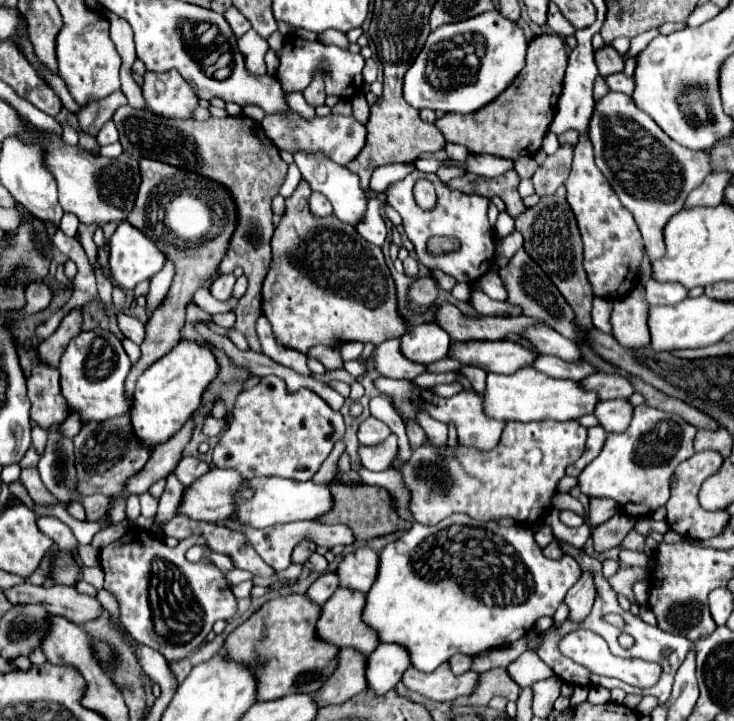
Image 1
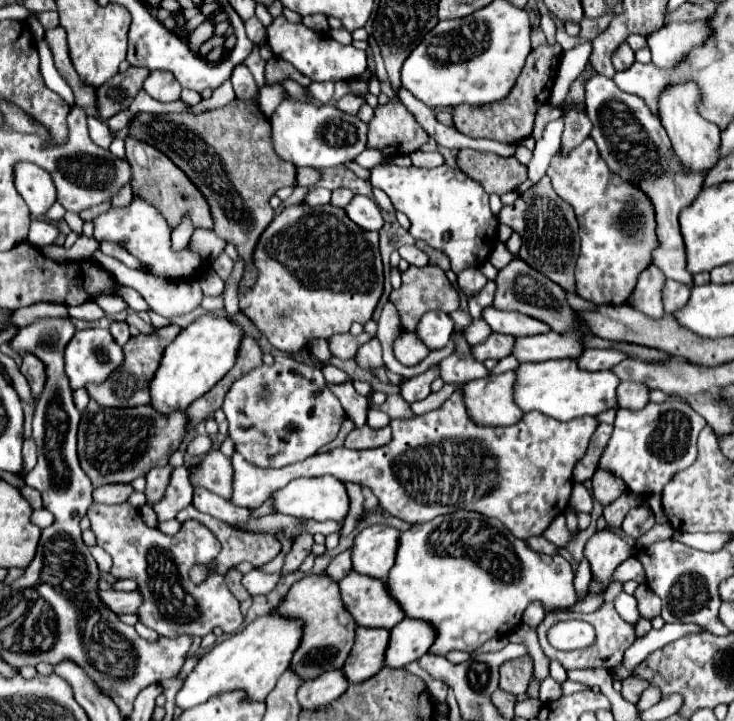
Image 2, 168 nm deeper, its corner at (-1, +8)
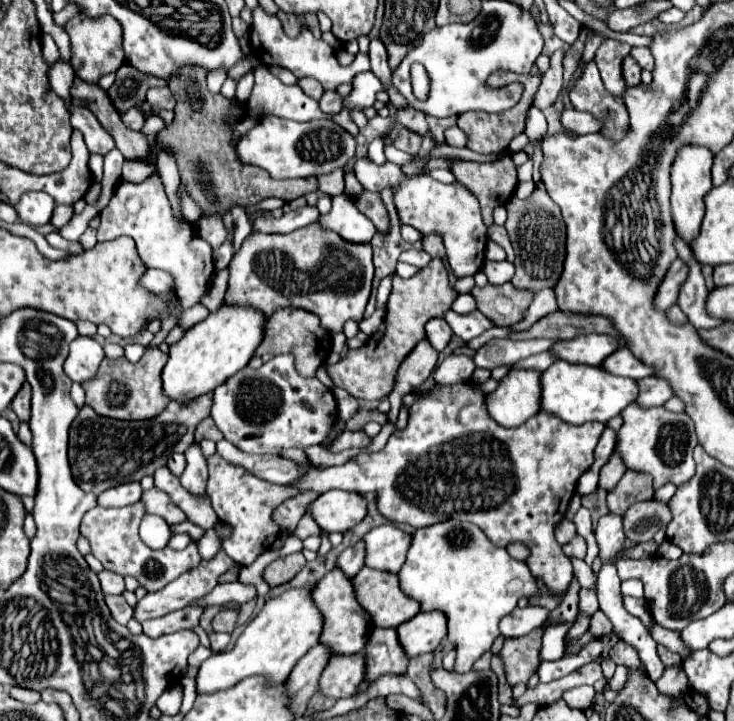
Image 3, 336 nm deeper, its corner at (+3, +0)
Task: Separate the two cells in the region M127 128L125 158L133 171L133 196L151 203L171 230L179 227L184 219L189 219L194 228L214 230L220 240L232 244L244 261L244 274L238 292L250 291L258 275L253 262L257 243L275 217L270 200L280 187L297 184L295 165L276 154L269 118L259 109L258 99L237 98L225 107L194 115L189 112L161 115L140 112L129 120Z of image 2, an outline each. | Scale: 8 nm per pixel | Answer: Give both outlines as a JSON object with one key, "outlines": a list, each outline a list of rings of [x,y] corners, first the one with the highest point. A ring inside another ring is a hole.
{"outlines":[[[[237,98],[225,107],[194,115],[140,112],[127,128],[127,137],[162,151],[198,186],[211,207],[214,234],[232,244],[244,261],[238,292],[250,291],[258,275],[253,262],[257,243],[275,217],[270,200],[280,187],[297,184],[295,165],[276,154],[269,118],[259,109],[258,99]]],[[[127,137],[125,139],[125,158],[133,171],[131,191],[133,196],[151,203],[168,222],[171,230],[181,225],[184,219],[191,220],[194,228],[214,230],[214,220],[211,207],[198,186],[193,183],[189,175],[169,159],[162,151],[151,145]]]]}

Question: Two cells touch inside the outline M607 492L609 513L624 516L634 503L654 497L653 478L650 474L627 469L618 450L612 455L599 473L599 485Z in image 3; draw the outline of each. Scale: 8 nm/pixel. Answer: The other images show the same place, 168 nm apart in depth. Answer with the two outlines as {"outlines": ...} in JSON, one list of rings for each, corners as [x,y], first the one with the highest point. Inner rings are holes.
{"outlines":[[[[615,450],[599,473],[598,487],[606,490],[606,492],[610,491],[610,488],[616,487],[616,484],[619,483],[619,480],[622,479],[626,471],[626,464],[620,456],[619,451]]],[[[627,469],[616,487],[607,492],[609,513],[624,516],[631,505],[652,499],[654,493],[653,478],[650,474]]]]}

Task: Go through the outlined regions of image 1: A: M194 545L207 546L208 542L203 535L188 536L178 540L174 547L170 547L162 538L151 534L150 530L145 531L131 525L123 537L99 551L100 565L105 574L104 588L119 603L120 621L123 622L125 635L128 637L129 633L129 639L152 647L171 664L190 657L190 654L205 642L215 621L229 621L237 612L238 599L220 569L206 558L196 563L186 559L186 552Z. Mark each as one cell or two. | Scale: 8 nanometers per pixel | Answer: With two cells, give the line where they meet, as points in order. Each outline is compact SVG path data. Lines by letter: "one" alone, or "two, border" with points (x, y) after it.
A: one

